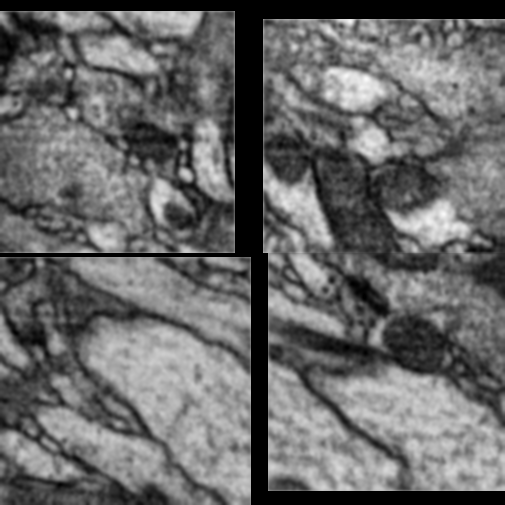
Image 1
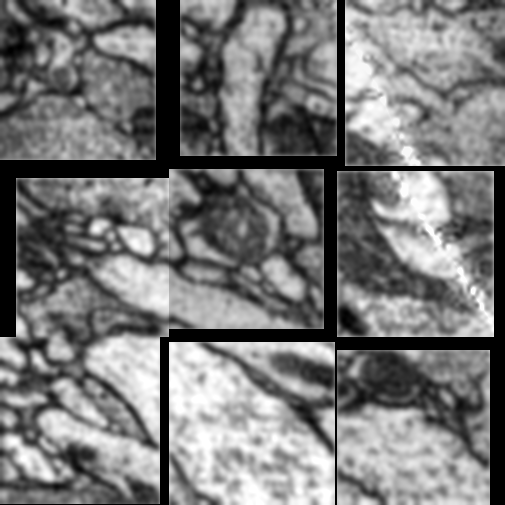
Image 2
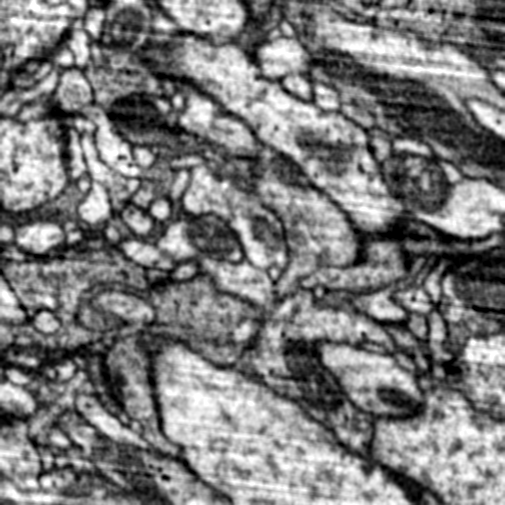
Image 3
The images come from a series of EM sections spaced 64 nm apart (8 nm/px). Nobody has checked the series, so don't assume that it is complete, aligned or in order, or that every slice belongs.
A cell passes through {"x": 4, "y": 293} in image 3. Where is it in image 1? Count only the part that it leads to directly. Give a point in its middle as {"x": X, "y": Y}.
{"x": 4, "y": 341}

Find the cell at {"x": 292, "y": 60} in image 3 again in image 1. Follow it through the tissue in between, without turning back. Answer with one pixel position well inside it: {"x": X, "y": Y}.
{"x": 352, "y": 90}

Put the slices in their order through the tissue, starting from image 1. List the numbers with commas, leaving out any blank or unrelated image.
1, 2, 3

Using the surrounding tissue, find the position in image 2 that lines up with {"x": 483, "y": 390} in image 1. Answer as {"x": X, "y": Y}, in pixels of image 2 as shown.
{"x": 458, "y": 425}

